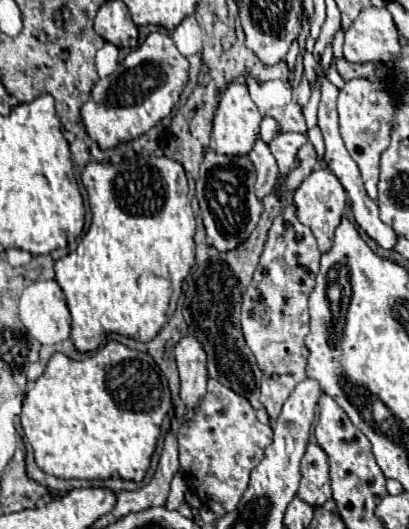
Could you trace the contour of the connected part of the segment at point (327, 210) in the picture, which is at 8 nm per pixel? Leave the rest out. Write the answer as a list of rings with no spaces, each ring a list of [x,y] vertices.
[[[321,166],[321,168],[313,170],[311,176],[307,176],[301,182],[301,186],[295,190],[293,204],[295,204],[295,210],[297,210],[299,222],[305,224],[305,226],[309,226],[311,232],[315,234],[315,238],[319,242],[321,254],[323,252],[329,252],[331,250],[331,244],[333,244],[335,228],[339,226],[339,220],[347,212],[347,192],[341,186],[339,178],[327,166]]]

